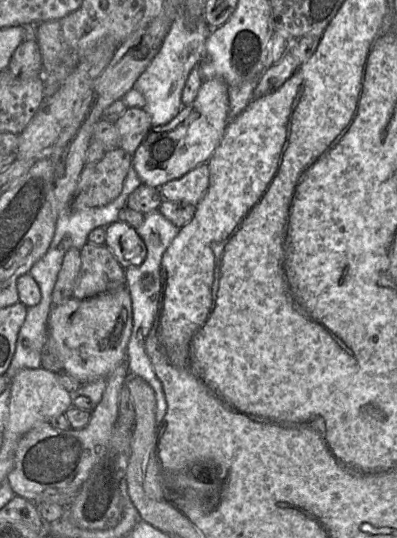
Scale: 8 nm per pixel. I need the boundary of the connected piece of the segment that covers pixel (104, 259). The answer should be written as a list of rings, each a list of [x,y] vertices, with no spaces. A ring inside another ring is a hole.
[[[87,243],[80,250],[80,256],[81,269],[72,298],[91,298],[125,285],[125,268],[105,244]]]

